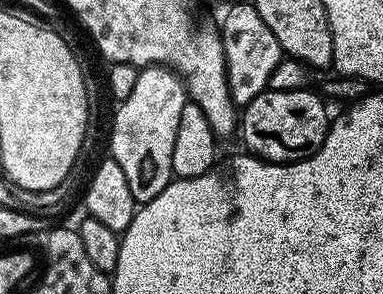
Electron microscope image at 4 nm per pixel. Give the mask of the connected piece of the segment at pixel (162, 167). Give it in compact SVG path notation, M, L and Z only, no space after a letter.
M146 66L131 88L131 96L120 99L117 115L113 118L113 131L109 134L108 153L123 168L127 188L139 204L155 200L163 188L174 181L171 152L175 152L175 132L179 129L179 115L187 101L186 86L175 70L168 66Z

